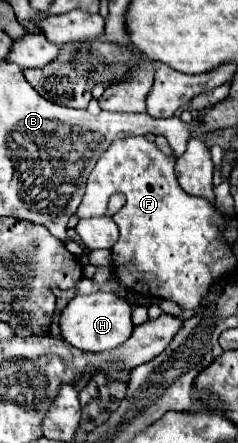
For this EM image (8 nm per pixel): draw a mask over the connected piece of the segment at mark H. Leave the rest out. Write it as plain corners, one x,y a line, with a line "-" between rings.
91,293
91,295
77,295
67,303
59,317
61,337
81,351
105,351
119,347
125,343
133,331
131,323
133,307
119,299
115,293

